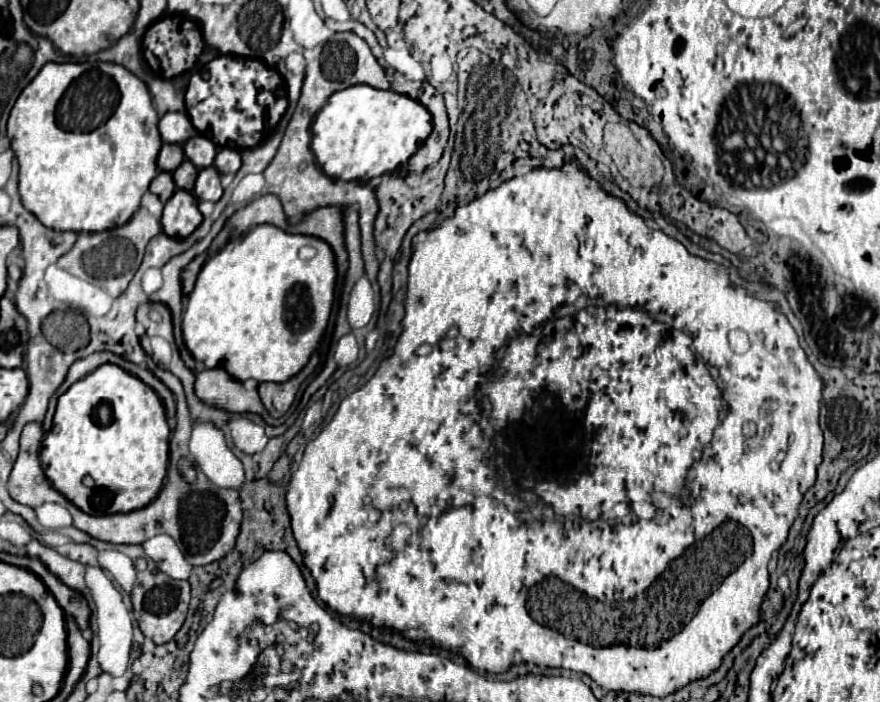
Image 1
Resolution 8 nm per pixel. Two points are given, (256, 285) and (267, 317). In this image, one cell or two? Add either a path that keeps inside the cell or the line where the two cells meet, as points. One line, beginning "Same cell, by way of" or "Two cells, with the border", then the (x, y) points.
Same cell, by way of (263, 301)

